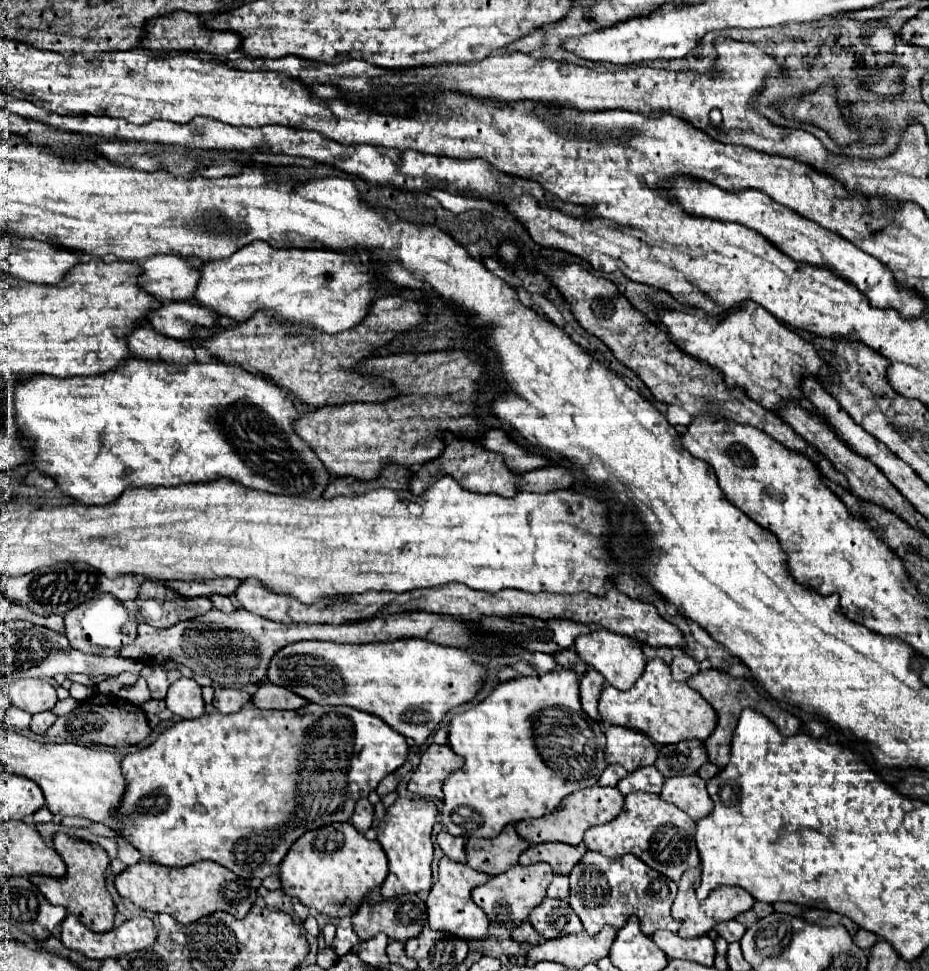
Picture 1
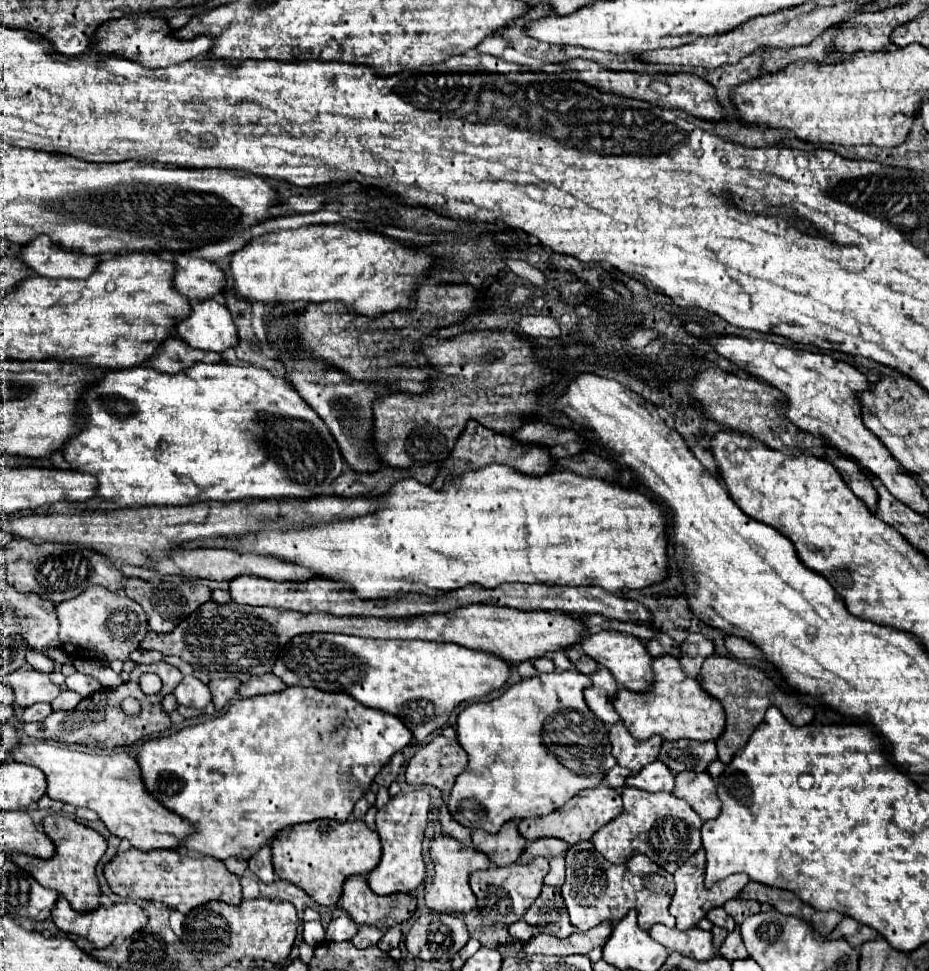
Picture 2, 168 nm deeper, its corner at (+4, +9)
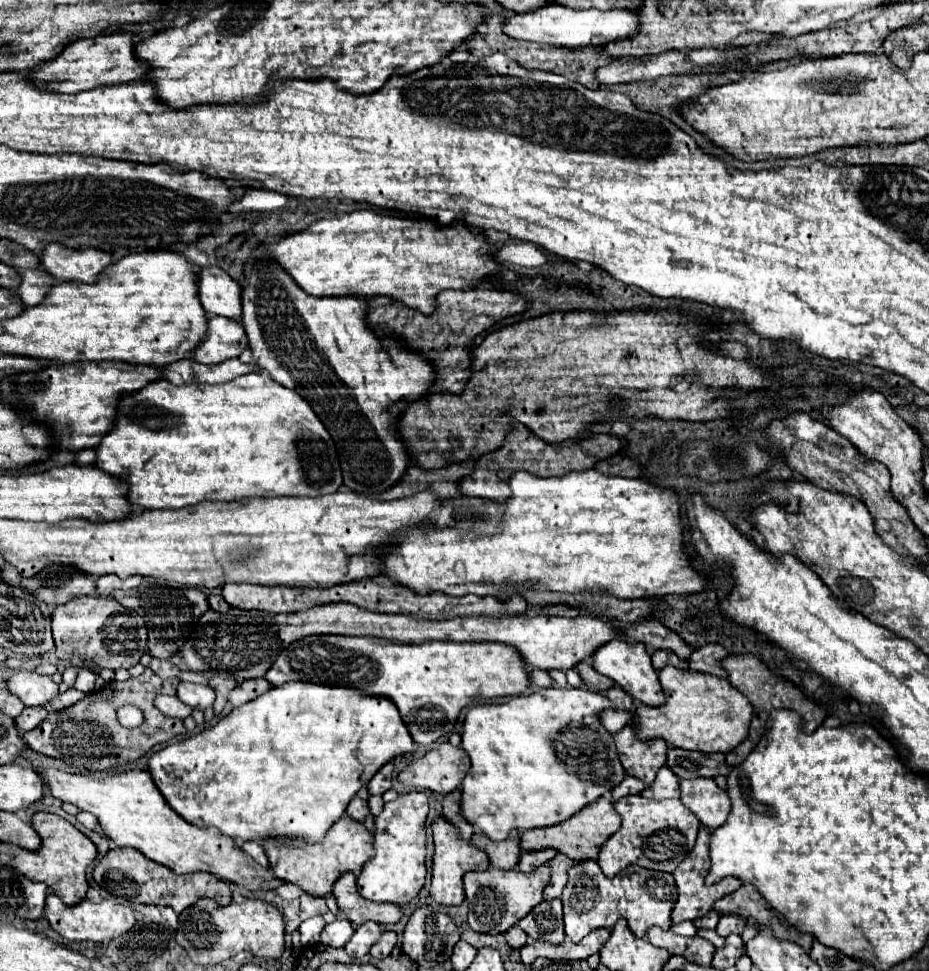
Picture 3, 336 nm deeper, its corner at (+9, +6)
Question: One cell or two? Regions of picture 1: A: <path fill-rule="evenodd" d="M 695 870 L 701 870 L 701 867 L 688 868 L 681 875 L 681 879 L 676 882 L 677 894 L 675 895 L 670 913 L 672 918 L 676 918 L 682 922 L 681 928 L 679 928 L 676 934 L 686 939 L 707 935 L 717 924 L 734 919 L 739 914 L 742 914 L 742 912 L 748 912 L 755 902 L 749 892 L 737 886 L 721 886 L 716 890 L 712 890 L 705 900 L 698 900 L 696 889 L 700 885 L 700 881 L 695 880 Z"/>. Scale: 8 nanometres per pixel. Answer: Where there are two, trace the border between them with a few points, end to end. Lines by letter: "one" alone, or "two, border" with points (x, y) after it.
A: one

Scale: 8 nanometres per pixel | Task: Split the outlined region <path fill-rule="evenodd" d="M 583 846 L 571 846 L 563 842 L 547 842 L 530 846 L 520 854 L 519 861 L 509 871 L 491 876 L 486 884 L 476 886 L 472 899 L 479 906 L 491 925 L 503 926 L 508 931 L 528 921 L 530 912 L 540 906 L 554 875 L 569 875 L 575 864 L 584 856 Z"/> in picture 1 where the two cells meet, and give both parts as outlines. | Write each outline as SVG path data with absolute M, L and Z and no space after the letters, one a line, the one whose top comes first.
M547 842L530 846L520 854L518 864L529 866L543 862L551 866L554 875L569 875L575 864L584 856L583 846L571 846L563 842Z
M537 862L529 866L522 866L517 863L509 871L491 876L486 884L476 886L472 891L472 899L475 905L479 906L491 925L503 926L508 931L528 921L530 912L540 906L545 897L547 889L551 885L554 872L547 863Z

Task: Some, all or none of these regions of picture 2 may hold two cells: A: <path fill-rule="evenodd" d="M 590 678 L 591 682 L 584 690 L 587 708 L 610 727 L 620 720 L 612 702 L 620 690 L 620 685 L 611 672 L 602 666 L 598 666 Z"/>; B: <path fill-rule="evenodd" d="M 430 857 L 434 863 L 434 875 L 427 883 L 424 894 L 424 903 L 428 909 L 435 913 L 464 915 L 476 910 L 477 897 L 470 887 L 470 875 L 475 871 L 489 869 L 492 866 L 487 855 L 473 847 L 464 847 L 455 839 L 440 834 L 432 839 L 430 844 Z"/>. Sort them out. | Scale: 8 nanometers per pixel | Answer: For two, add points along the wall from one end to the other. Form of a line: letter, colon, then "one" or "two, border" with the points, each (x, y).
A: one
B: one

